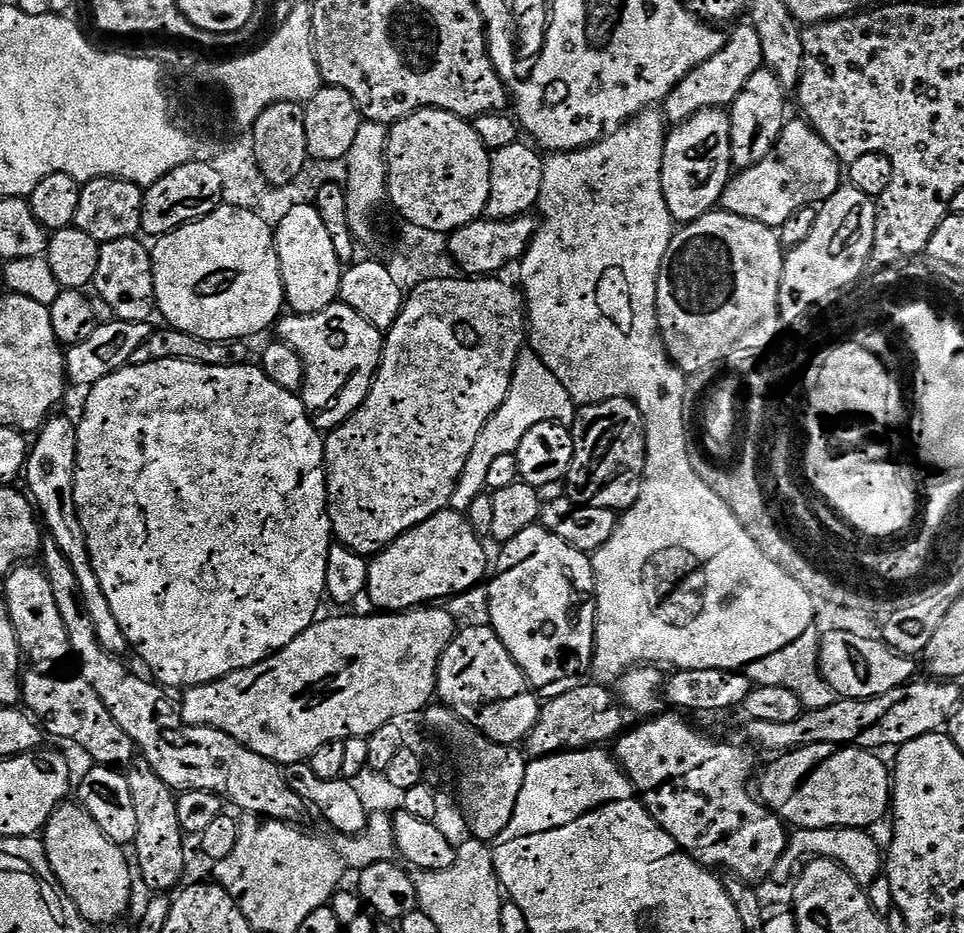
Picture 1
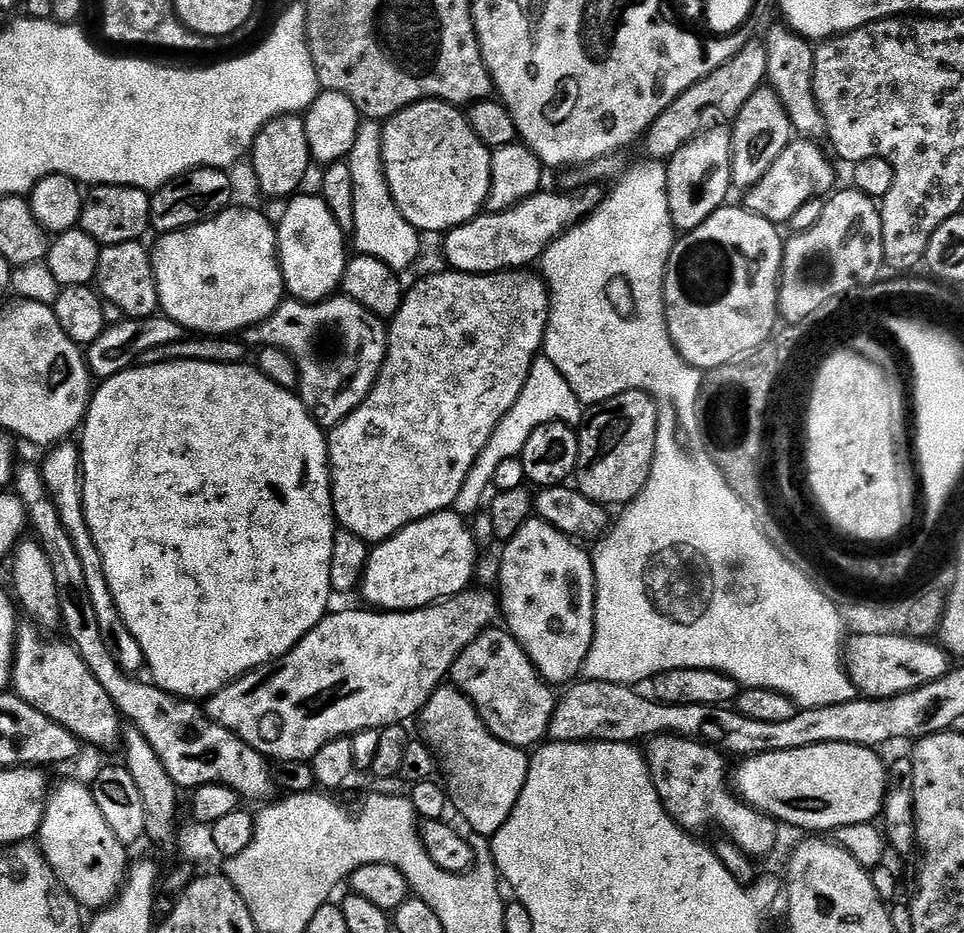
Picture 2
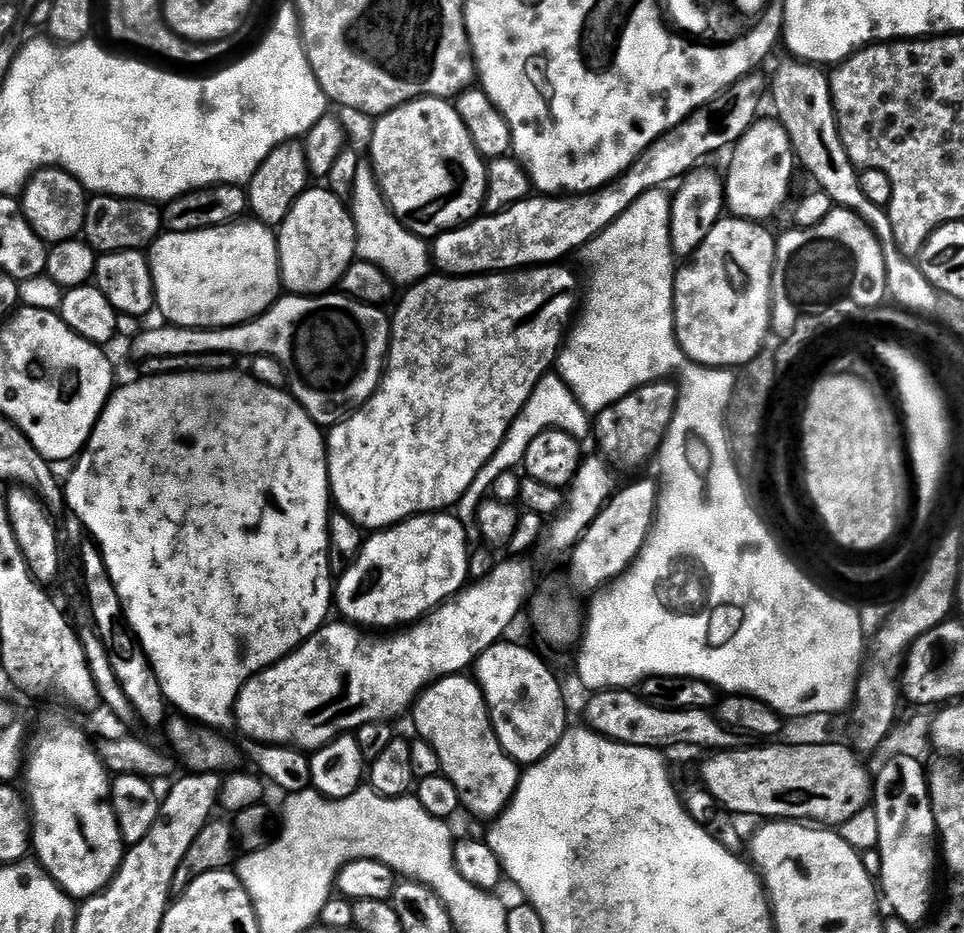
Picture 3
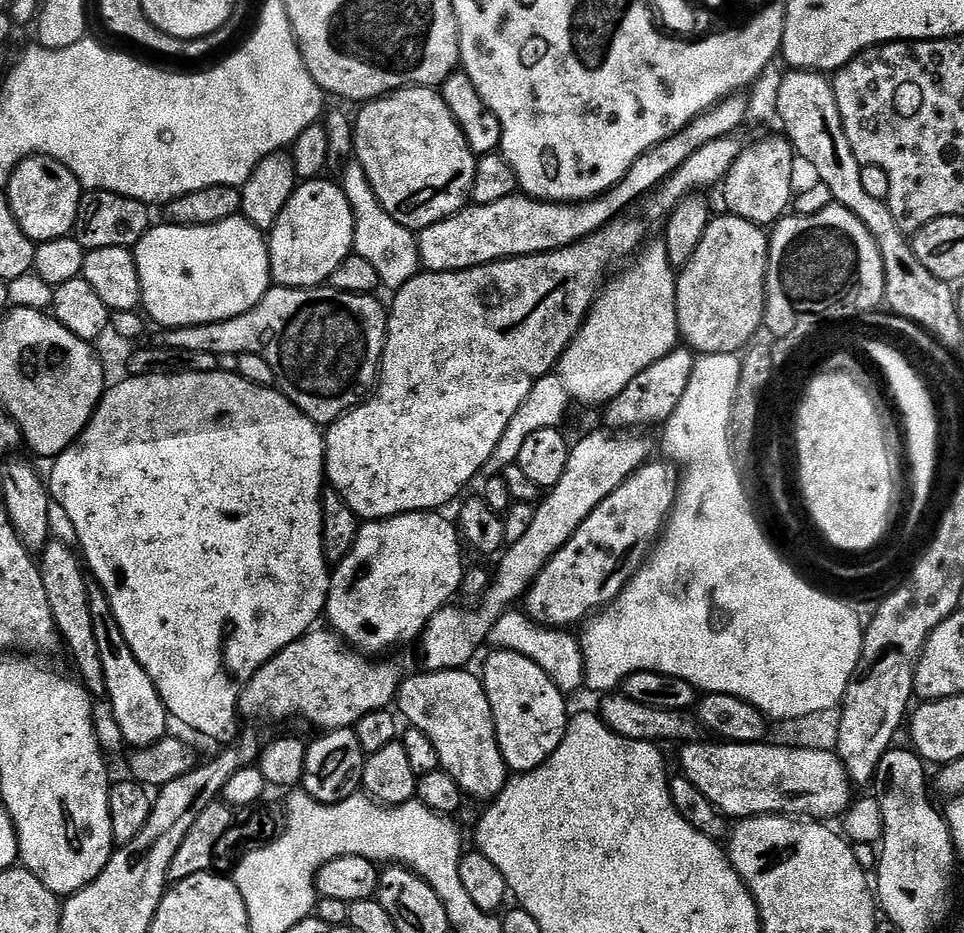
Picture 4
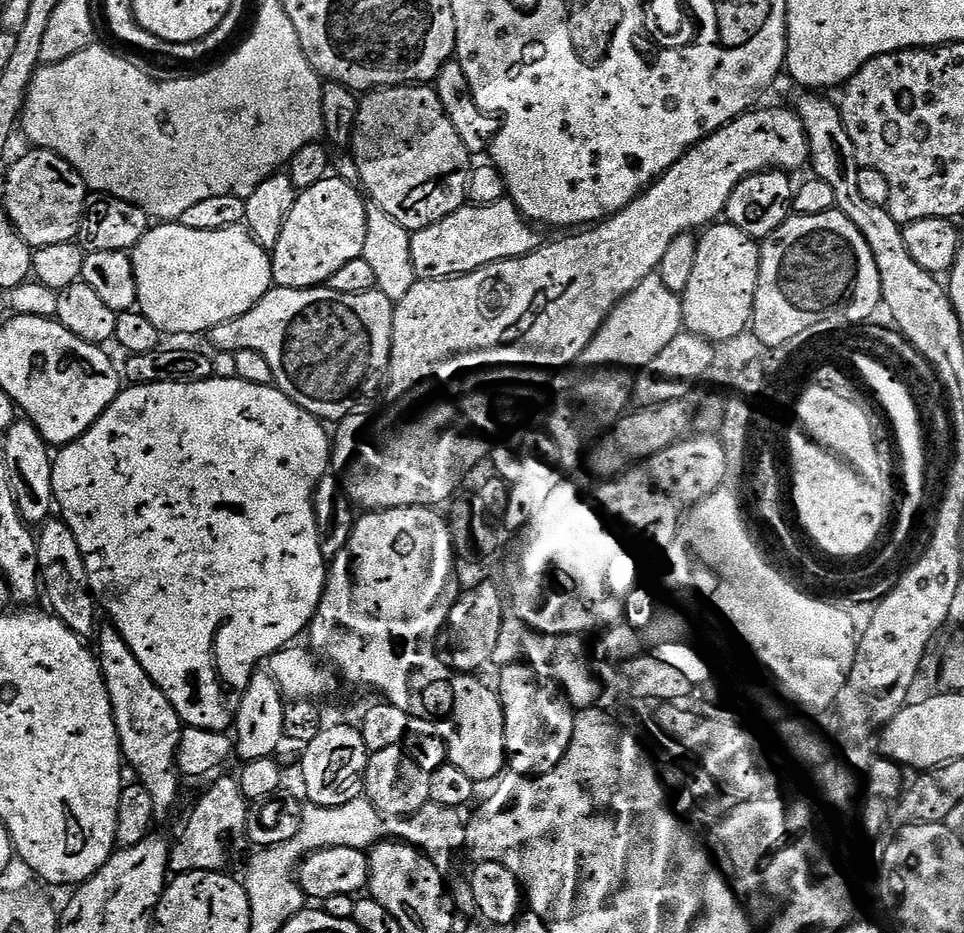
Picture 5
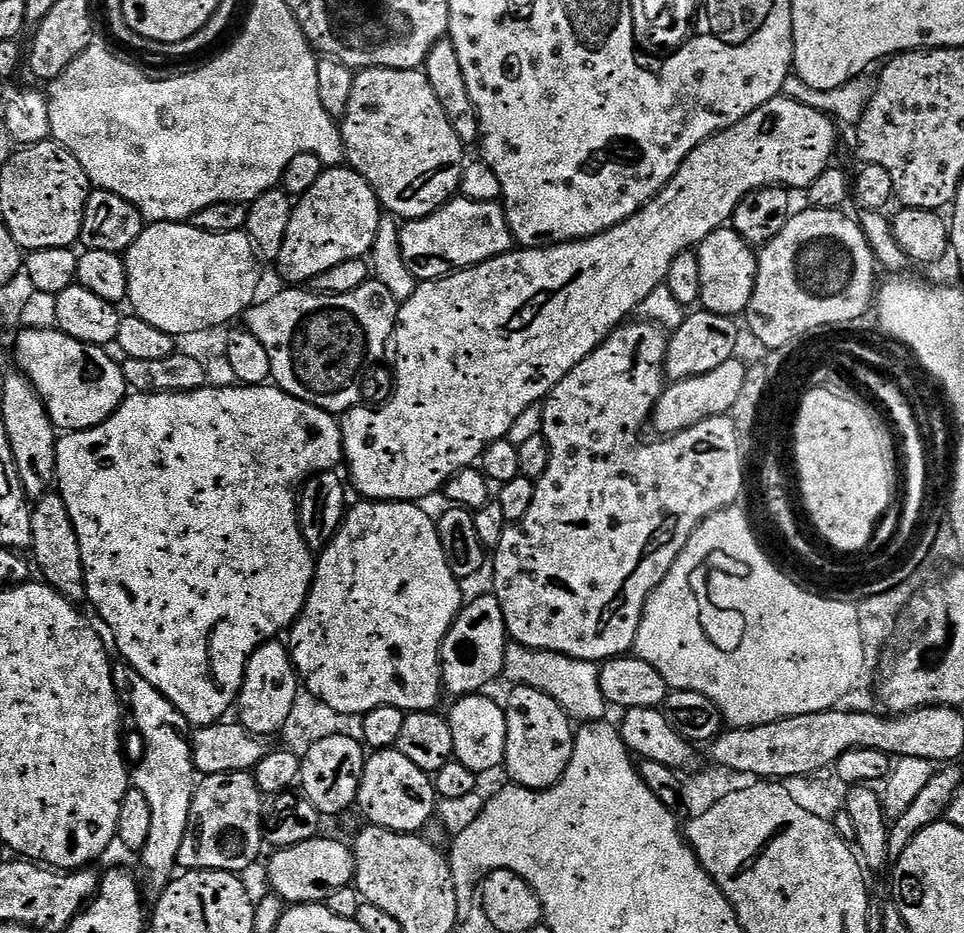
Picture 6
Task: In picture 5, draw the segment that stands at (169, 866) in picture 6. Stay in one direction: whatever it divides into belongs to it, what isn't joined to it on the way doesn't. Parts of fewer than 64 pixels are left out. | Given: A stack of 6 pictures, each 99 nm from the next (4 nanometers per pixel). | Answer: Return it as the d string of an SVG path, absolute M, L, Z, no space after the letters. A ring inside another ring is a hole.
M111 626L98 632L98 659L110 694L112 713L115 714L116 732L119 735L121 755L134 766L137 779L154 801L158 818L168 815L178 800L182 782L176 763L184 729L183 721L170 705L170 700L157 688L157 684L142 670L142 662L134 658L130 646Z

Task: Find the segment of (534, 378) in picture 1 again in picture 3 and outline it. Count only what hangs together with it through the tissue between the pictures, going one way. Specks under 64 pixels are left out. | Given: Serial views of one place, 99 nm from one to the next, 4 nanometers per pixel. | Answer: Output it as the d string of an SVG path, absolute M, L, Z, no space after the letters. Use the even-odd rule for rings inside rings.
M559 374L541 376L540 381L534 386L530 398L524 404L524 409L514 418L506 438L498 446L498 450L490 458L490 462L486 462L486 466L482 466L482 470L478 470L478 478L474 478L474 482L470 482L470 490L466 490L466 494L462 494L460 503L455 505L454 512L460 517L463 524L475 525L476 512L480 509L480 503L491 493L498 476L512 469L519 469L524 463L524 455L530 442L548 429L564 431L575 438L583 438L582 436L587 432L589 435L590 432L589 413L585 412L584 407L577 402L574 394L568 389L566 382Z

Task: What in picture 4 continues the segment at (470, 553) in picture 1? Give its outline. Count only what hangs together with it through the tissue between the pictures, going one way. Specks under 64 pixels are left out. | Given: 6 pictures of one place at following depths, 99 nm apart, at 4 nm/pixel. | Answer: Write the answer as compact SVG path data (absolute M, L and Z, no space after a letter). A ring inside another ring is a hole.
M439 511L431 512L407 512L401 516L392 516L389 520L379 522L368 522L363 525L358 534L358 538L354 542L354 546L350 550L350 554L343 562L335 565L334 571L330 576L330 587L328 589L328 602L326 605L326 620L329 620L331 631L335 632L341 640L347 642L353 649L359 650L364 654L373 654L372 652L380 652L384 648L384 644L408 644L411 640L419 641L423 637L429 621L436 612L441 612L449 603L448 600L452 595L461 591L464 573L466 571L466 563L460 557L460 548L462 549L462 540L458 535L458 528L455 523L452 524Z

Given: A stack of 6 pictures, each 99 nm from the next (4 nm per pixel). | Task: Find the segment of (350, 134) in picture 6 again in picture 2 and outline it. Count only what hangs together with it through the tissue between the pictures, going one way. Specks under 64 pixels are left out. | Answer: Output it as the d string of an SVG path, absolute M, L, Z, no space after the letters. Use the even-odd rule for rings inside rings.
M419 100L388 117L382 124L381 152L385 177L398 210L421 233L447 234L467 220L475 220L488 203L492 152L470 130L467 115L443 100Z

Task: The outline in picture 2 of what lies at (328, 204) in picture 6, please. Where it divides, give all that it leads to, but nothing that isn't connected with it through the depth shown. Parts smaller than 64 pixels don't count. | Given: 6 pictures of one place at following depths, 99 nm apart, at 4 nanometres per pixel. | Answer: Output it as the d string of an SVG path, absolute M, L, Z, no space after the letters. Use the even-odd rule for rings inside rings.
M297 194L287 201L288 209L280 224L278 220L276 247L287 295L305 304L318 304L329 299L341 287L344 267L350 259L350 248L348 252L344 245L346 234L338 226L330 206L326 206L323 195L304 195Z

